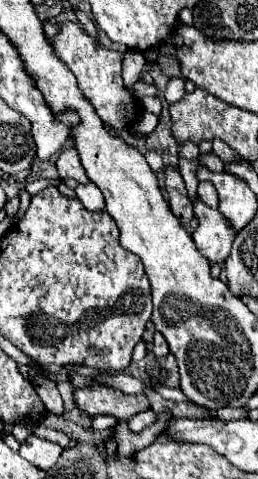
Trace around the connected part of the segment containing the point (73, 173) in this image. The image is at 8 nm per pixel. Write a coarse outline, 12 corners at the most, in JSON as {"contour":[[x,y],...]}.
{"contour":[[73,148],[57,158],[61,180],[75,178],[79,184],[89,182],[85,168]]}

